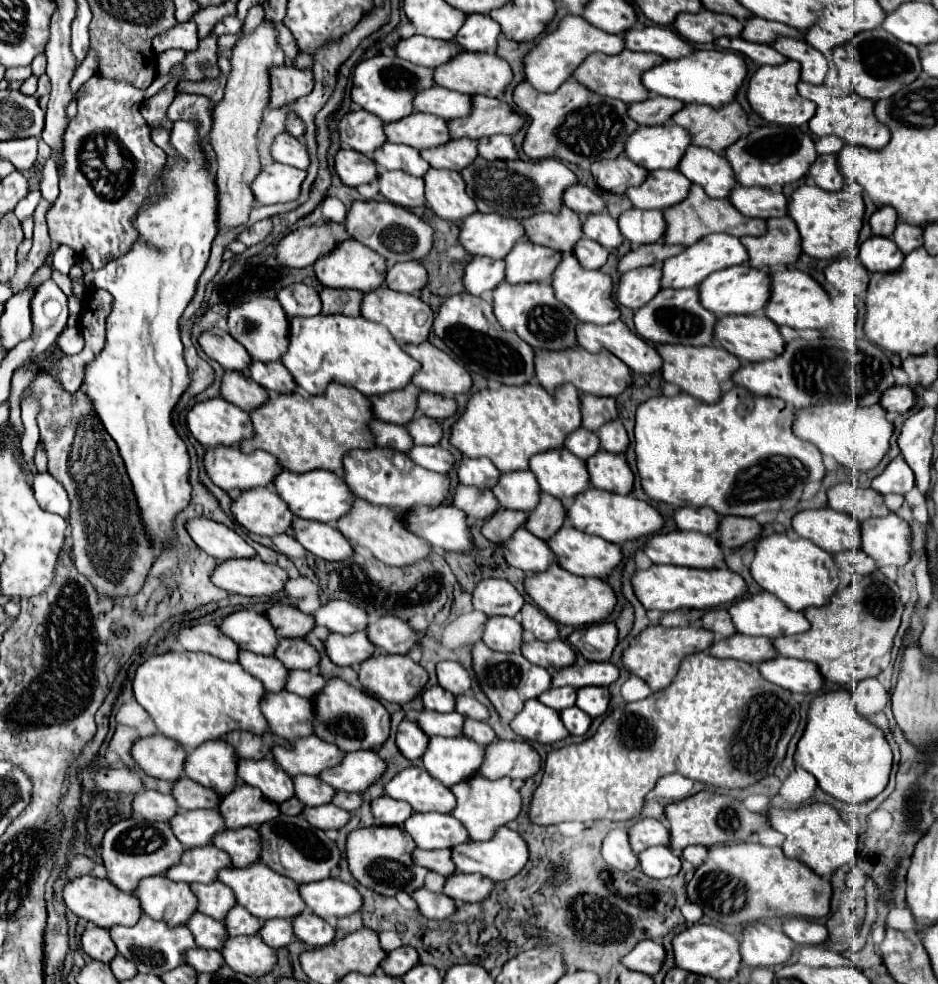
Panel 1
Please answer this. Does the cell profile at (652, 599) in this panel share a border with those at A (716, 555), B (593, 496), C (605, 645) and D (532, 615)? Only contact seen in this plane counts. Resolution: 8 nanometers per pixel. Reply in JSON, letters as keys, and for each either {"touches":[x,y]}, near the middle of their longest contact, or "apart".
{"A":{"touches":[685,566]},"B":"apart","C":"apart","D":"apart"}

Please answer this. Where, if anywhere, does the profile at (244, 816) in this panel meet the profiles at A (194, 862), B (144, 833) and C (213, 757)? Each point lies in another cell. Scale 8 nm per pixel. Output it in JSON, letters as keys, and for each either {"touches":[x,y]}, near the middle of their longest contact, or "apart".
{"A":"apart","B":"apart","C":{"touches":[231,791]}}

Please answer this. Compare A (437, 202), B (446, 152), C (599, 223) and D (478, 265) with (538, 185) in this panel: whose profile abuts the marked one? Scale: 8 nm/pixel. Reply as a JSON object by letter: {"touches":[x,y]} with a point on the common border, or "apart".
{"A":{"touches":[467,193]},"B":{"touches":[470,164]},"C":"apart","D":"apart"}

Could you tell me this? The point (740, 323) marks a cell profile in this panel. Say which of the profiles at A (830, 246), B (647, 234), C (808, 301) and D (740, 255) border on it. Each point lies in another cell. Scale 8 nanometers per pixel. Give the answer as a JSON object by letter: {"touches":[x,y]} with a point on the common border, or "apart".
{"A":"apart","B":"apart","C":{"touches":[772,320]},"D":"apart"}

